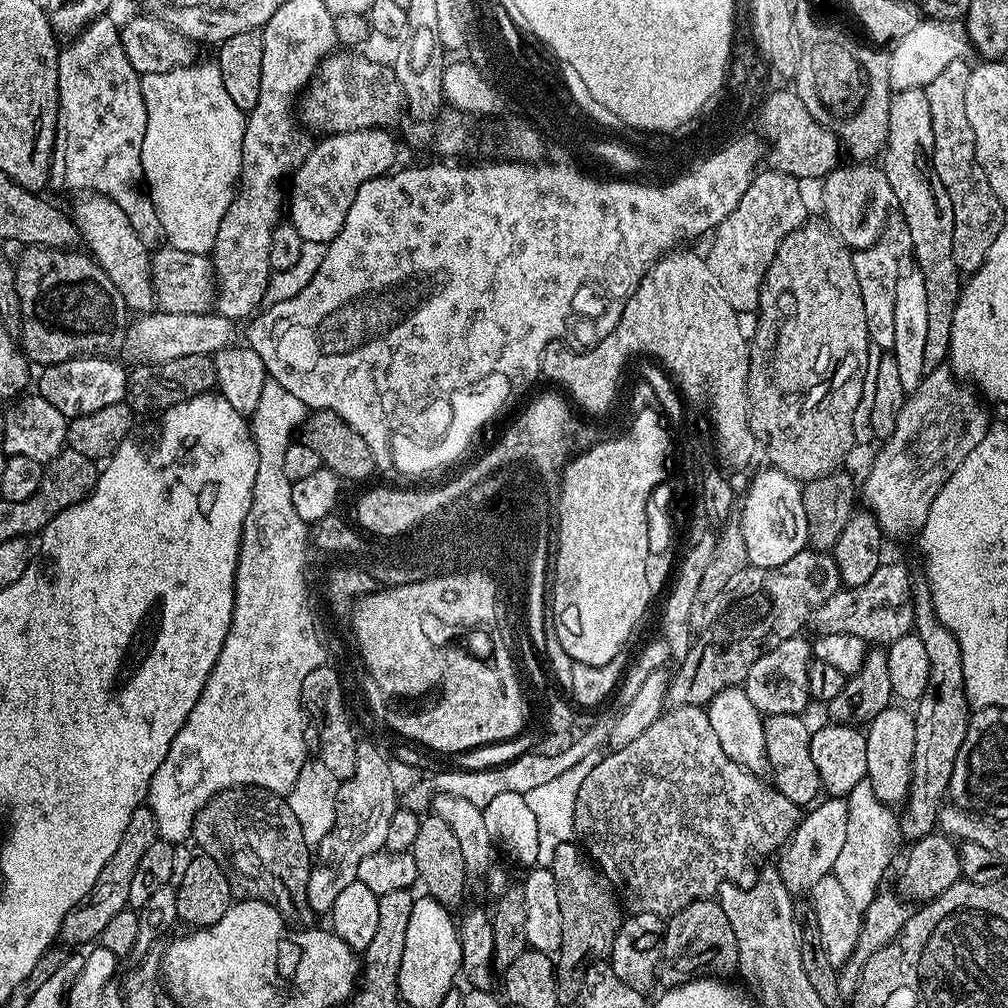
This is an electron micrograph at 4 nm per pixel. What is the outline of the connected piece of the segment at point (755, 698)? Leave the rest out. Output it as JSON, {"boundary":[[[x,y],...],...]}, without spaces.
{"boundary":[[[800,634],[794,635],[789,640],[783,640],[778,646],[764,651],[758,658],[758,662],[754,662],[754,666],[750,666],[748,677],[744,679],[742,687],[757,710],[765,717],[777,716],[778,714],[800,716],[803,713],[803,708],[810,704],[808,695],[808,665],[812,663],[814,657],[811,643],[807,639],[804,641],[802,636]]]}

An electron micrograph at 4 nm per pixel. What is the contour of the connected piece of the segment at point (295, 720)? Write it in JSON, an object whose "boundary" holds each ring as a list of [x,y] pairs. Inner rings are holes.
{"boundary":[[[268,378],[262,386],[258,406],[250,414],[252,437],[258,450],[258,475],[254,477],[254,494],[240,539],[230,630],[222,654],[218,654],[218,662],[214,662],[214,670],[210,670],[210,678],[206,678],[206,686],[198,702],[194,702],[194,710],[190,710],[162,766],[158,766],[148,784],[146,806],[154,814],[159,835],[176,846],[189,839],[192,823],[201,815],[202,809],[227,788],[251,786],[287,794],[297,781],[303,764],[310,759],[302,682],[306,682],[310,670],[323,668],[326,662],[320,659],[321,644],[316,644],[316,636],[312,636],[308,610],[313,605],[304,588],[307,583],[302,582],[306,573],[304,555],[310,551],[310,528],[298,518],[298,510],[294,510],[292,480],[286,478],[286,450],[294,442],[292,435],[301,431],[309,411],[302,398],[290,394],[290,390],[277,380]]]}

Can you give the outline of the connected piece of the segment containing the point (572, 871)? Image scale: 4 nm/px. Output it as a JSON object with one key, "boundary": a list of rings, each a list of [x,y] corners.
{"boundary":[[[579,843],[558,846],[558,850],[554,850],[550,870],[558,886],[558,910],[562,910],[562,942],[554,960],[558,998],[561,1005],[575,1005],[584,985],[584,971],[611,953],[622,923],[622,904],[616,889],[589,860],[588,853]]]}

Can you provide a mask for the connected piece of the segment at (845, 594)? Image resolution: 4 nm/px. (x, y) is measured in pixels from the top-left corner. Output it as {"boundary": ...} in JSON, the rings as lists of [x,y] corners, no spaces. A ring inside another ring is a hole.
{"boundary":[[[881,563],[878,570],[874,570],[870,582],[866,582],[857,588],[844,588],[834,593],[825,604],[819,604],[816,607],[816,613],[813,614],[810,624],[816,627],[817,633],[826,634],[854,634],[862,638],[872,646],[887,646],[892,641],[905,636],[907,632],[913,631],[912,626],[912,590],[913,585],[908,584],[908,572],[900,564]]]}

